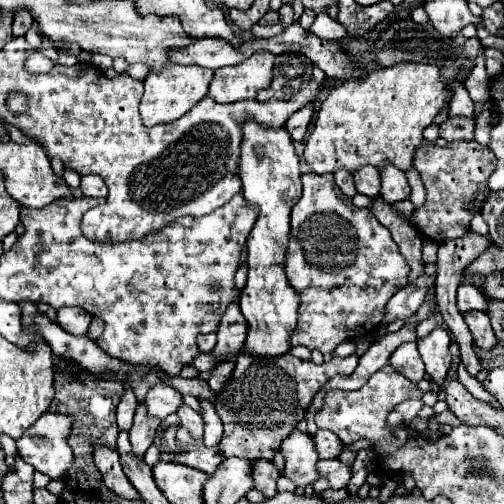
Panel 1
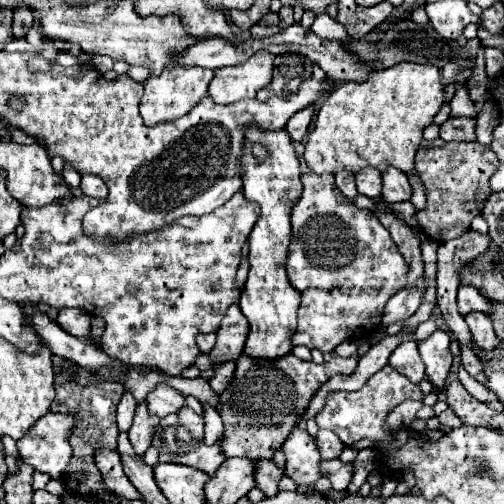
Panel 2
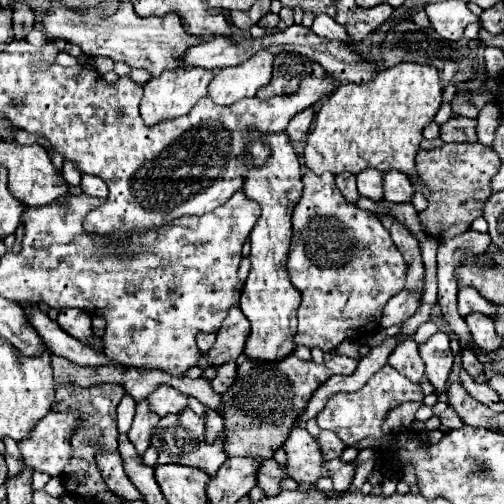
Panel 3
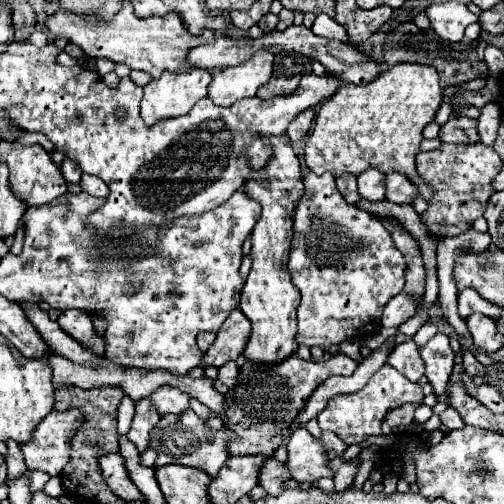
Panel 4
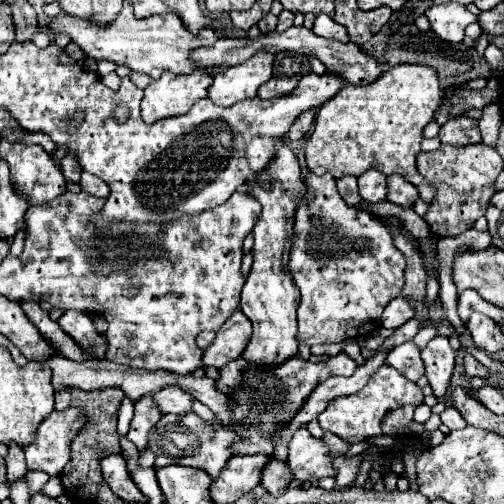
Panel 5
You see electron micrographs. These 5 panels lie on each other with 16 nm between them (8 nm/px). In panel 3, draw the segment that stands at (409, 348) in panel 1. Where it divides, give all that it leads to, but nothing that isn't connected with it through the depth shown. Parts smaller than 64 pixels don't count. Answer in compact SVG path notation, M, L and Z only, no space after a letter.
M404 340L402 344L398 344L398 348L390 354L388 364L404 374L410 382L420 382L420 378L424 376L424 362L418 354L418 344L414 340Z

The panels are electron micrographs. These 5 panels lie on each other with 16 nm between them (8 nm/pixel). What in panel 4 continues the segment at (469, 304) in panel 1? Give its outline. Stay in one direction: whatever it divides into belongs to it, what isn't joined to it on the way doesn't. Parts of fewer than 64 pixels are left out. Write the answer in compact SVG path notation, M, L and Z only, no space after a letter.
M464 288L460 294L458 294L458 314L466 320L472 312L480 312L484 316L490 316L490 318L500 318L500 310L490 304L488 300L480 298L476 290L472 288Z

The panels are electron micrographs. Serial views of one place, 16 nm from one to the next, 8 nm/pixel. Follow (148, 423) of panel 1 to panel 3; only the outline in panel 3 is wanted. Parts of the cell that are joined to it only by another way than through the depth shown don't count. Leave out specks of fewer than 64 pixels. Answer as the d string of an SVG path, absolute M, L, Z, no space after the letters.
M142 400L136 404L136 416L134 416L134 422L132 422L132 428L128 432L128 440L134 444L136 452L142 456L146 452L146 448L150 446L150 440L152 440L152 430L156 428L158 424L158 416L154 416L150 410L148 410L148 402Z

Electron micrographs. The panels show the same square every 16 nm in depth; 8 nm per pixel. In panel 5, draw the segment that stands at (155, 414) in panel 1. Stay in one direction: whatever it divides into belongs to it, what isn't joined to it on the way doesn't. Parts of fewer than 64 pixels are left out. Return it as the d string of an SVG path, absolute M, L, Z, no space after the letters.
M168 386L168 388L160 388L160 392L152 394L152 400L156 404L156 408L160 410L160 414L186 414L190 412L190 402L192 396L182 392L178 386Z

